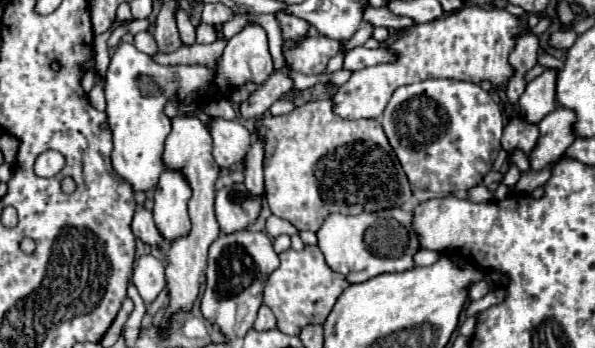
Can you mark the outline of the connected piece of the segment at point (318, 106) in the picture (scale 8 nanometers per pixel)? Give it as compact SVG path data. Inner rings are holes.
M332 98L312 100L284 116L264 116L256 120L256 136L266 142L264 150L264 184L266 202L274 216L292 222L298 230L316 232L322 218L330 212L360 214L362 210L384 210L404 206L412 198L410 182L398 164L398 158L388 144L388 138L374 118L346 120L334 112Z

